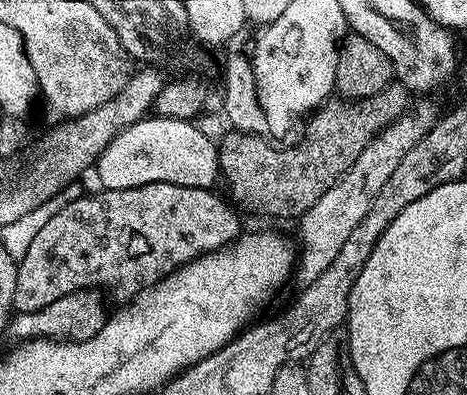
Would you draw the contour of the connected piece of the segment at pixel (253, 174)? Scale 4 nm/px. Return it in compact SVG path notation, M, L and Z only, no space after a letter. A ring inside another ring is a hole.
M395 81L368 101L327 102L317 108L305 124L306 140L287 151L277 151L272 144L265 143L265 138L256 135L230 133L234 135L221 140L218 149L220 175L230 186L229 198L239 208L247 207L250 211L275 215L278 219L297 220L342 178L374 136L407 114L406 98L406 86Z

